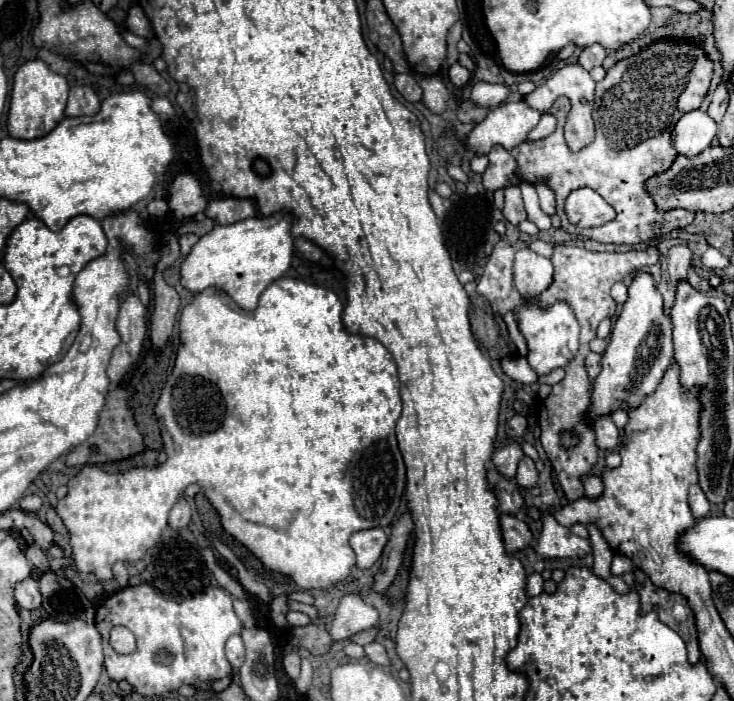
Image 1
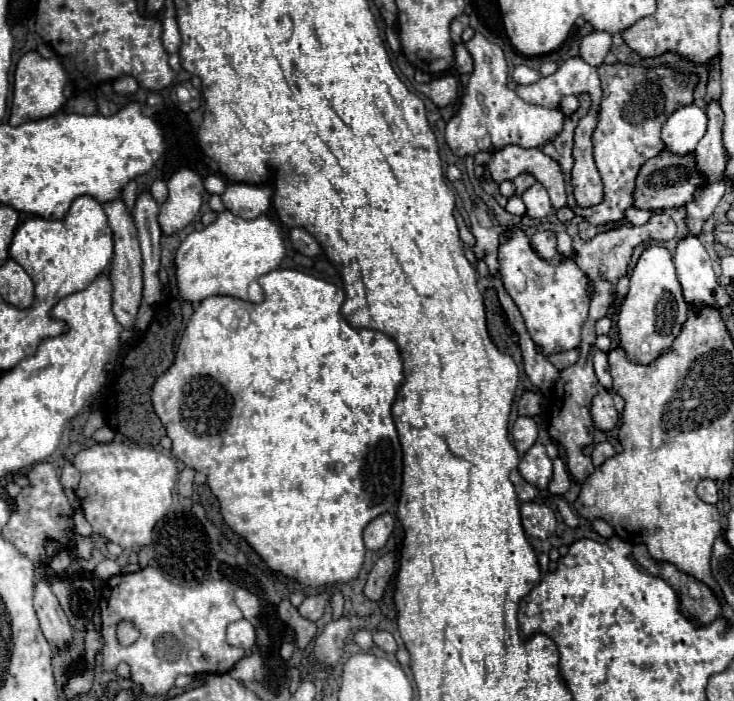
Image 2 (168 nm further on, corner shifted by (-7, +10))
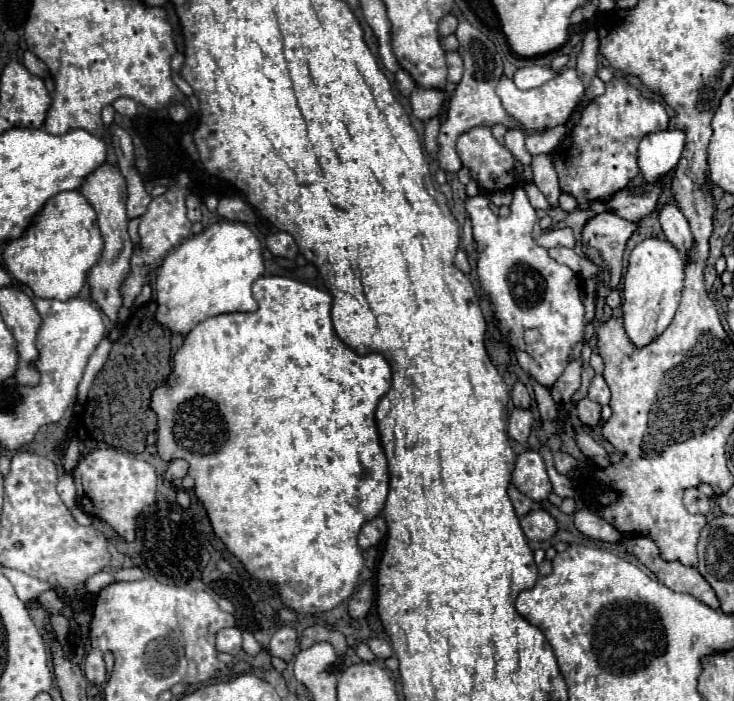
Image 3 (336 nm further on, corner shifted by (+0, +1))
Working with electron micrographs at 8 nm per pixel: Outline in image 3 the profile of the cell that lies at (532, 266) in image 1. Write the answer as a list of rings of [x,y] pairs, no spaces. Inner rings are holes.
[[[562,227],[562,229],[552,229],[552,231],[546,231],[542,233],[536,243],[544,249],[550,249],[550,247],[558,247],[558,245],[564,245],[564,247],[572,247],[574,243],[574,235],[572,235],[572,229],[570,227]]]

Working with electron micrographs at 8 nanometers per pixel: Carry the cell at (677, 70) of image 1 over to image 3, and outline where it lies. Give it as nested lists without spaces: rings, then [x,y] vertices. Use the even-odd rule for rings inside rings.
[[[614,77],[606,83],[606,93],[588,103],[580,123],[552,153],[552,161],[560,177],[560,189],[574,195],[582,209],[588,207],[588,201],[608,199],[638,175],[636,153],[640,139],[650,133],[664,131],[666,127],[668,113],[660,103],[644,99],[640,91],[622,77]]]

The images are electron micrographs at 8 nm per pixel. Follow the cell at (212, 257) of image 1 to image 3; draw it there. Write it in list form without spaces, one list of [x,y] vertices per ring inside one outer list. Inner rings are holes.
[[[222,221],[210,225],[204,233],[188,237],[182,245],[178,245],[172,253],[166,255],[164,263],[158,269],[154,291],[156,291],[156,323],[172,329],[172,333],[190,333],[198,323],[208,317],[222,315],[222,313],[236,313],[236,311],[256,311],[258,305],[252,297],[252,283],[262,275],[264,261],[262,261],[262,245],[256,235],[244,223],[230,223]]]

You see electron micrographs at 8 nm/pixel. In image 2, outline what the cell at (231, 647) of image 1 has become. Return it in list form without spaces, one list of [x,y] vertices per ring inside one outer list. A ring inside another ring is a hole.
[[[245,618],[229,624],[229,626],[227,626],[227,642],[229,642],[231,646],[237,646],[237,648],[243,648],[245,652],[249,652],[249,650],[253,648],[253,644],[257,642],[253,624],[247,622]]]

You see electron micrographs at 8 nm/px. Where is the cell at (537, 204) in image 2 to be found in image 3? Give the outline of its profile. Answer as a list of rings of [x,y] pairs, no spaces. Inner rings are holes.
[[[522,187],[514,189],[512,213],[508,217],[494,215],[488,207],[486,193],[464,201],[472,221],[476,241],[476,269],[482,289],[490,295],[494,311],[520,367],[540,385],[552,387],[570,363],[572,349],[584,335],[584,305],[580,301],[580,277],[568,267],[554,261],[548,251],[532,239],[536,209],[530,205]],[[538,329],[540,339],[532,345],[524,343],[524,331]]]

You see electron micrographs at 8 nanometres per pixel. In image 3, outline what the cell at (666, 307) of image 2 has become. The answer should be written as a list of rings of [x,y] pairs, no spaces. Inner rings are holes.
[[[650,237],[632,249],[628,269],[624,275],[622,309],[626,333],[636,347],[648,345],[670,325],[678,309],[682,283],[684,283],[684,259],[670,241]]]

